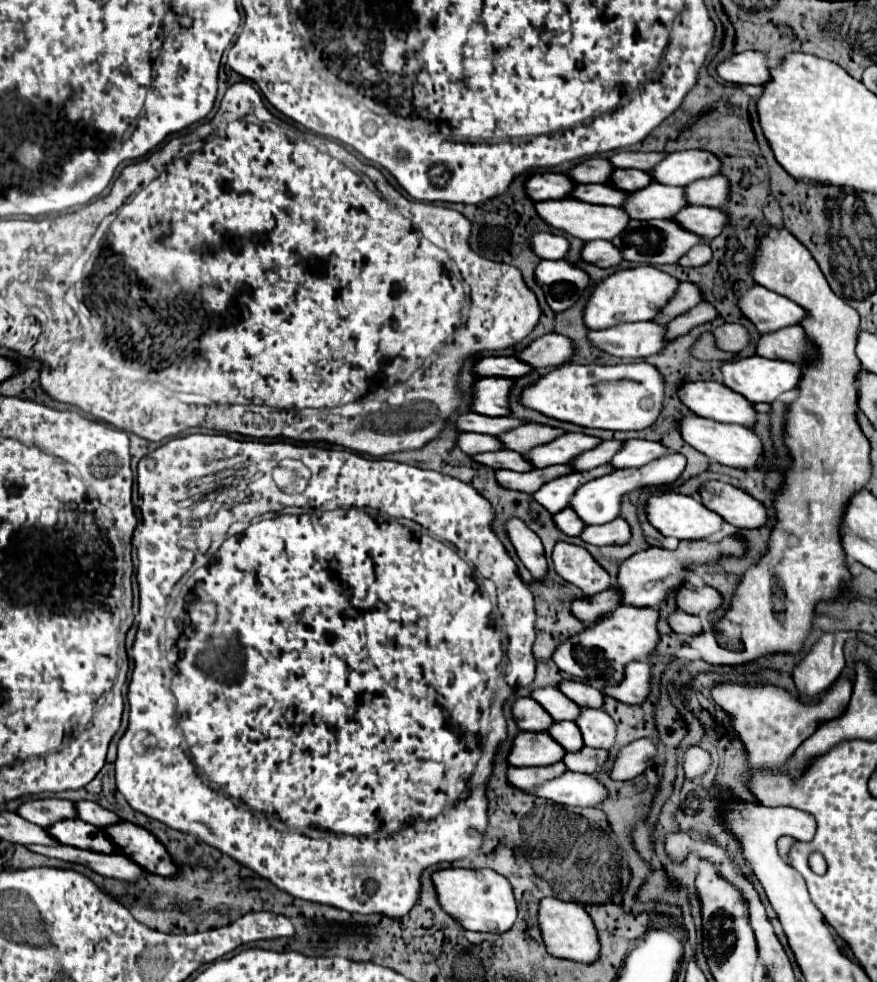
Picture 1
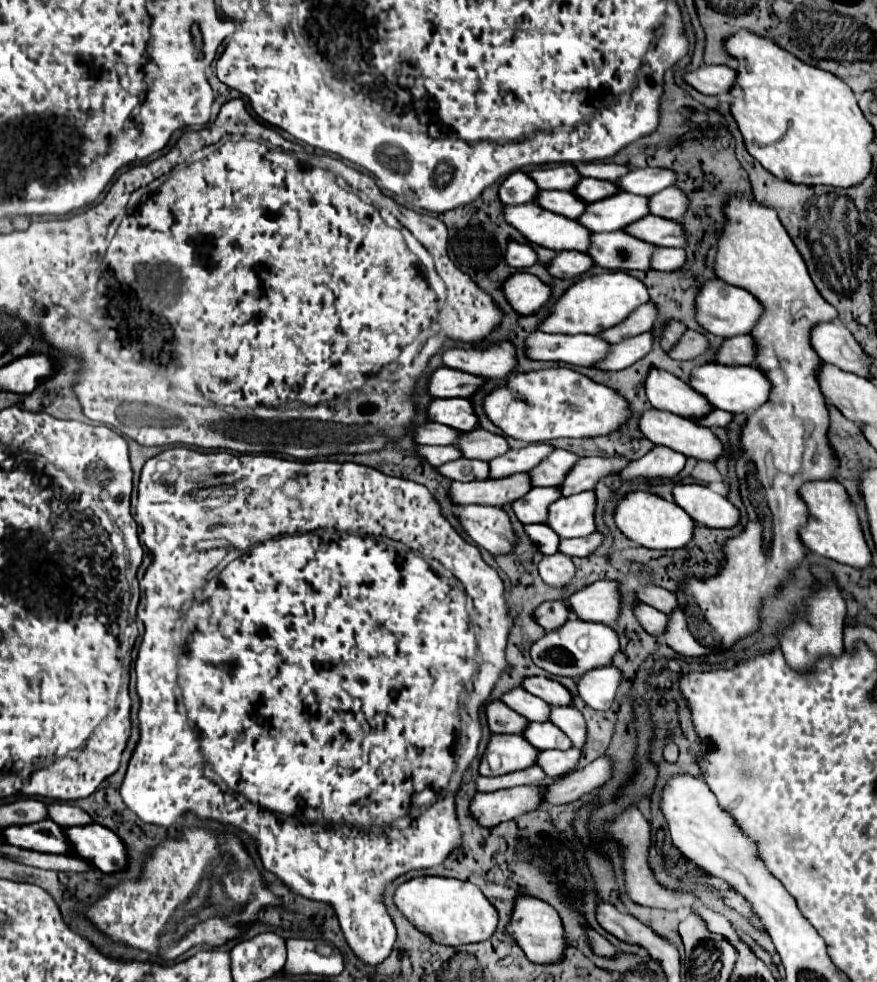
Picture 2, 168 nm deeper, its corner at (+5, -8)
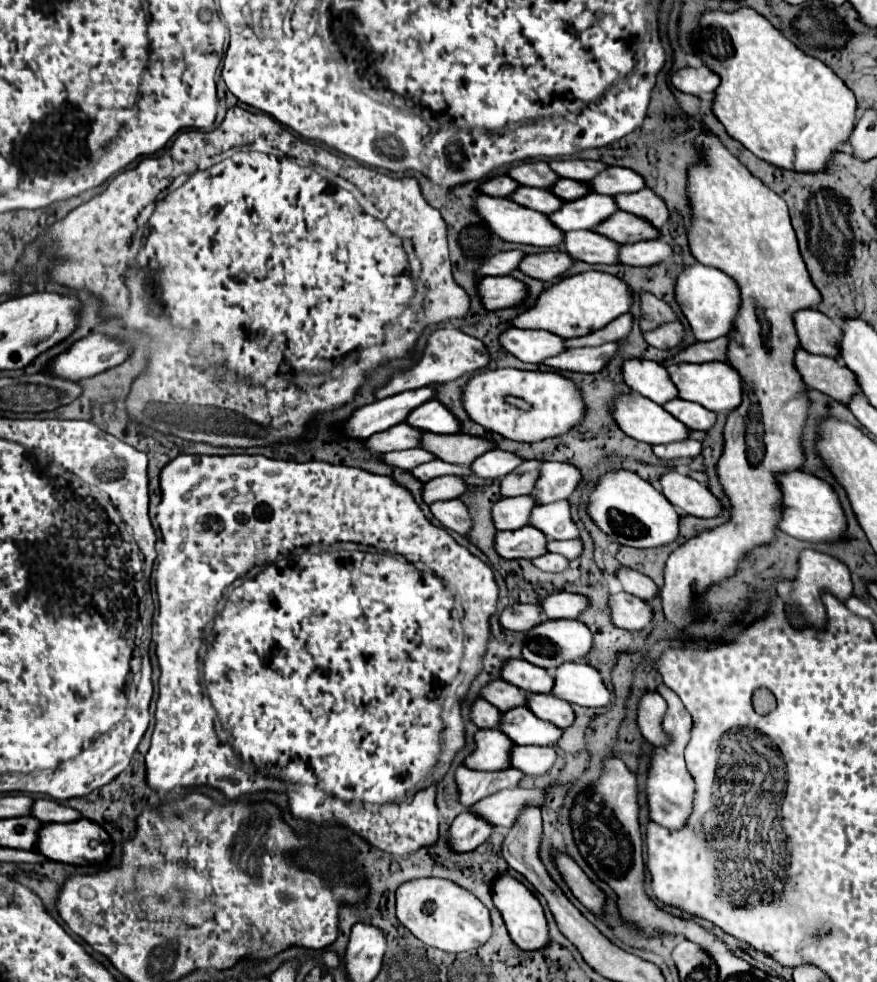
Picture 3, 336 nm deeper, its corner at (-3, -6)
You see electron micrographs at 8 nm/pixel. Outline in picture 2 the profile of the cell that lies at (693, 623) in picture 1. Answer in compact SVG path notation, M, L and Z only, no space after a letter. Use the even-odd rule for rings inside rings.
M638 602L632 610L634 610L634 616L636 616L638 624L640 624L648 634L652 634L652 636L662 634L664 626L666 626L666 616L664 616L662 612L658 612L658 610L642 604L642 602Z

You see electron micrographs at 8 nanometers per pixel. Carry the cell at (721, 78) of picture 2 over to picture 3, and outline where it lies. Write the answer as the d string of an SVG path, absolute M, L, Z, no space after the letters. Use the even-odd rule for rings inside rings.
M700 66L700 68L682 68L672 76L672 84L686 92L686 94L704 94L704 92L714 92L720 84L718 74L710 72L710 68Z

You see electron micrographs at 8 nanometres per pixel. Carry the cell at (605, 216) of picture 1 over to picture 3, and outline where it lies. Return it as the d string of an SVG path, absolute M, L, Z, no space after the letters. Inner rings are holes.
M480 196L476 202L476 212L490 224L492 232L502 236L506 242L516 242L516 244L532 244L540 248L560 248L562 240L566 238L566 232L558 232L554 224L550 224L550 218L542 212L530 210L526 206L520 206L518 202L510 198L494 198L494 196Z

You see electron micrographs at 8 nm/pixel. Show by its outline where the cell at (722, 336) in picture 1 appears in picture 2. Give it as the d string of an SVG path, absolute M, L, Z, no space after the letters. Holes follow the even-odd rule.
M686 330L682 334L682 338L678 340L678 344L668 352L668 356L674 360L692 360L692 358L704 354L706 348L708 348L708 340L704 338L704 334Z

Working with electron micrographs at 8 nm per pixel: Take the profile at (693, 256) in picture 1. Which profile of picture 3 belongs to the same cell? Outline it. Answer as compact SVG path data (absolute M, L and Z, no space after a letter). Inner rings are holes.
M648 240L624 244L620 250L620 264L630 266L654 266L658 262L668 260L674 254L672 246L664 240Z

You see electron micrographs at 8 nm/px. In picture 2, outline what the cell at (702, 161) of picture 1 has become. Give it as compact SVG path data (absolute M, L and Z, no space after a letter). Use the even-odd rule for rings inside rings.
M634 168L622 178L618 178L616 186L630 194L650 196L656 194L658 190L674 186L674 176L670 176L668 170L662 168Z

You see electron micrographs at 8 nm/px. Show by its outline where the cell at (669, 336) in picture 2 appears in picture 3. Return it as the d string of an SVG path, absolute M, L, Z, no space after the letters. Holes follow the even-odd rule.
M642 292L640 298L642 298L640 328L642 328L644 332L648 332L648 330L652 330L652 328L658 328L658 326L662 326L662 324L666 324L666 322L678 320L676 314L674 314L674 310L670 308L670 304L666 304L664 300L654 298L654 296L648 294L648 292Z

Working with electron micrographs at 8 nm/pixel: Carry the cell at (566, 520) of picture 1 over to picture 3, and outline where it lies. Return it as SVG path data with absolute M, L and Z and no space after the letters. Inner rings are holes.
M532 526L496 534L496 552L502 558L536 558L546 554L546 544L546 536Z

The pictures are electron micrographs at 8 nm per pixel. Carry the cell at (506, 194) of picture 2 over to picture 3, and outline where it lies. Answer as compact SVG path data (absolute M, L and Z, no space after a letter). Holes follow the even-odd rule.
M498 174L498 176L490 178L488 182L484 182L484 184L480 186L480 190L482 190L484 194L488 194L488 196L498 196L498 198L506 198L506 196L514 194L518 188L520 188L520 184L518 184L514 178L510 178L508 174Z

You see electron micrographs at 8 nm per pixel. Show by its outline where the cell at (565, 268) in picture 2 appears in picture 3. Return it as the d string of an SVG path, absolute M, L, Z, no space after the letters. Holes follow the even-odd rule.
M560 250L560 252L542 252L542 254L528 254L520 262L520 270L538 280L554 280L564 276L574 264L574 258Z

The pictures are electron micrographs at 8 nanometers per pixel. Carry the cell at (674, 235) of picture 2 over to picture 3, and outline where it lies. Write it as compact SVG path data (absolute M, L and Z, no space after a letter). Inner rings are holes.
M616 212L610 220L604 220L594 232L608 236L620 244L632 244L638 240L656 240L662 238L660 230L652 224L646 224L640 216L630 216L628 212Z

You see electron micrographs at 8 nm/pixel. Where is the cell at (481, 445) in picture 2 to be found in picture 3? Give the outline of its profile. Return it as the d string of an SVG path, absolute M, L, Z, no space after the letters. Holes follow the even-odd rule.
M426 432L426 436L422 436L422 448L436 454L444 462L468 466L478 456L482 456L482 452L494 450L496 446L488 438L472 436L464 432L450 434L450 436L438 436L438 434Z

